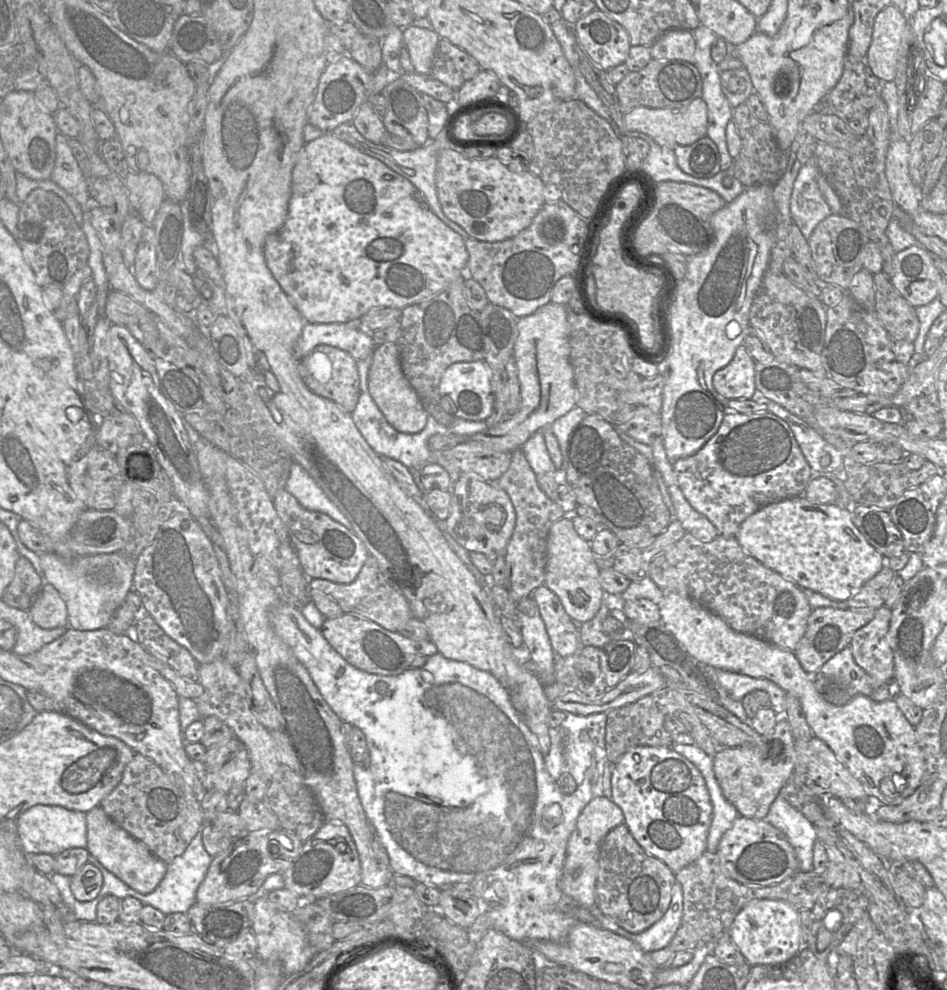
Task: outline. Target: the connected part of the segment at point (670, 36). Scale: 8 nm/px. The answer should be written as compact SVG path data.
M673 29L662 34L651 46L653 59L678 59L695 64L696 43L692 31Z

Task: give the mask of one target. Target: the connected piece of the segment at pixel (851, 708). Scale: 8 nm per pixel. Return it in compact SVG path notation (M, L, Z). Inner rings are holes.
M665 592L657 605L661 621L698 661L714 668L771 680L786 693L797 697L814 736L830 747L838 761L861 782L868 796L875 797L883 805L895 806L901 804L918 788L926 770L925 756L919 746L915 727L905 718L893 699L878 702L857 695L847 704L836 706L818 693L813 682L814 674L804 671L794 652L779 648L761 638L732 630L720 616L678 593Z

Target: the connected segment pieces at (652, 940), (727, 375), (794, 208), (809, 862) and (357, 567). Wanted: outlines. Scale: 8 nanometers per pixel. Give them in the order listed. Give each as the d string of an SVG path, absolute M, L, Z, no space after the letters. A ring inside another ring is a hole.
M676 882L672 888L672 898L670 905L664 916L653 924L647 930L641 933L631 933L611 918L605 916L593 908L593 913L596 917L596 925L610 930L618 935L621 935L642 948L643 951L650 953L656 950L663 949L669 946L675 933L682 925L683 918L683 890L679 882Z
M740 345L728 365L713 375L715 390L731 400L760 399L755 387L755 360Z
M813 157L800 168L790 197L791 218L807 239L821 221L833 214L819 188L819 175Z
M781 795L774 800L764 820L779 829L791 844L799 862L799 871L810 872L813 869L813 846L818 839L809 820Z
M286 489L278 491L272 499L295 549L301 569L309 579L325 579L340 584L349 584L356 579L369 554L352 531L324 513L303 508Z

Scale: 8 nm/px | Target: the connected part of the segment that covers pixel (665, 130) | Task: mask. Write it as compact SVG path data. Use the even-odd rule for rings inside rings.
M700 97L681 108L636 107L623 116L625 131L638 131L647 134L658 144L674 149L678 146L693 144L707 136L707 105Z

